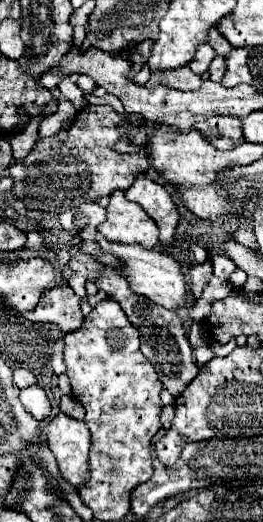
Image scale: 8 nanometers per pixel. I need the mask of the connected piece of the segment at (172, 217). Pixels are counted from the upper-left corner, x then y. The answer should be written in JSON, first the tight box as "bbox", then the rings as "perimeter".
{"bbox":[126,176,180,246],"perimeter":[[[138,176],[134,180],[134,184],[132,184],[132,188],[126,190],[126,198],[138,202],[148,212],[148,216],[162,230],[160,242],[164,246],[168,246],[172,242],[172,238],[174,238],[178,218],[180,218],[178,206],[174,204],[168,190],[162,184],[148,180],[146,176]]]}

